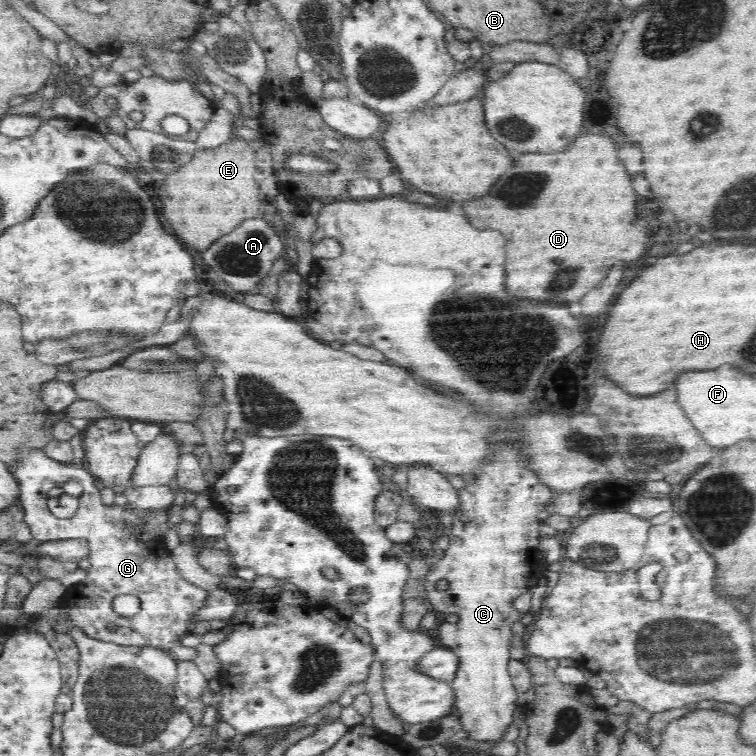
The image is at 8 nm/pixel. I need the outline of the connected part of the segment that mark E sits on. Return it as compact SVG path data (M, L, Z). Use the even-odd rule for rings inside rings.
M232 138L228 143L221 144L216 148L199 149L190 162L178 169L178 172L164 177L164 182L155 192L164 206L164 218L170 222L174 234L182 240L184 246L192 246L196 250L210 248L212 242L222 238L224 234L230 234L243 220L261 217L262 210L258 208L258 195L260 185L254 179L256 164L254 163L255 152L250 149L248 142Z

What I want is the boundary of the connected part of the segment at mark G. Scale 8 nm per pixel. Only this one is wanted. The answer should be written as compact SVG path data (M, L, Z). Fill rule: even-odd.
M19 448L19 459L12 465L15 467L13 474L18 479L20 487L20 504L23 506L26 525L30 527L30 533L34 542L43 543L48 541L59 541L64 539L86 539L90 552L87 556L92 568L86 571L86 577L83 581L75 586L68 587L68 590L62 597L58 598L55 607L59 610L51 620L42 620L39 613L22 614L18 618L14 626L6 628L8 635L14 631L16 633L25 633L26 631L44 632L44 634L52 634L52 624L56 625L60 621L67 623L67 628L76 627L84 634L109 643L116 643L124 646L148 646L156 647L166 651L172 655L174 662L193 661L196 658L196 649L186 647L180 644L180 640L190 633L192 624L195 622L192 618L196 612L203 606L208 591L198 588L195 584L184 580L178 572L176 563L168 549L164 546L164 539L150 535L150 531L146 529L146 522L141 519L142 513L152 511L168 511L168 507L172 506L175 495L168 485L164 486L147 486L133 487L128 486L124 489L128 506L124 508L118 505L105 505L100 498L100 490L94 485L94 476L86 469L83 463L78 461L72 463L64 463L62 461L50 458L46 453L39 449ZM67 480L76 480L83 486L83 492L78 497L78 508L76 515L59 519L52 515L46 501L48 499L48 491L54 487L62 487ZM121 594L134 595L140 599L139 614L132 618L122 617L112 610L112 603L116 596ZM108 626L116 626L116 629L110 631Z

